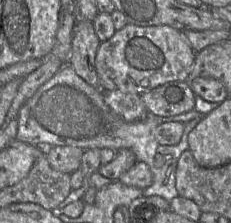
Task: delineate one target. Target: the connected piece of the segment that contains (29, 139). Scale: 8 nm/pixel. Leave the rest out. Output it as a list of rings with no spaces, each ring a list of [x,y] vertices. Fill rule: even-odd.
[[[67,63],[64,64],[51,79],[41,85],[33,96],[31,96],[19,109],[17,115],[18,129],[16,140],[35,146],[43,146],[45,148],[67,145],[82,149],[110,148],[115,151],[118,149],[129,149],[134,153],[137,161],[144,162],[149,166],[153,175],[152,184],[142,191],[142,196],[160,196],[170,202],[173,198],[178,196],[175,185],[177,161],[181,154],[188,150],[188,134],[205,115],[207,114],[200,114],[193,109],[176,116],[161,117],[149,114],[142,121],[126,122],[105,104],[100,88],[91,86],[85,82],[76,74],[71,64]],[[165,122],[182,122],[185,124],[183,136],[178,144],[161,145],[157,142],[155,138],[155,129]],[[157,154],[160,154],[160,156],[167,156],[166,163],[162,167],[158,167],[155,164],[155,157]]]

